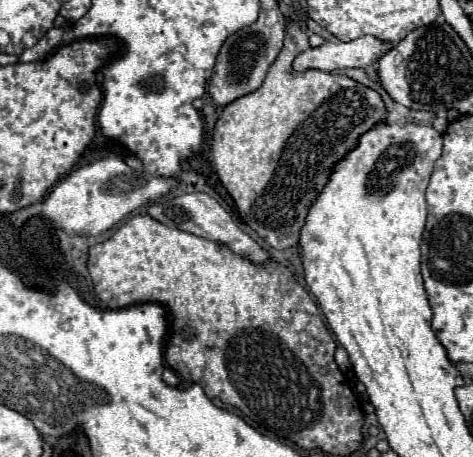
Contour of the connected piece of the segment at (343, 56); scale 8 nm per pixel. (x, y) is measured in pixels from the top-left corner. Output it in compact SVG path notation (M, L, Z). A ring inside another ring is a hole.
M373 35L359 37L355 41L327 41L321 47L307 49L293 61L295 71L305 69L321 69L321 71L339 71L347 67L367 67L377 65L377 61L385 55L385 41L375 39Z

